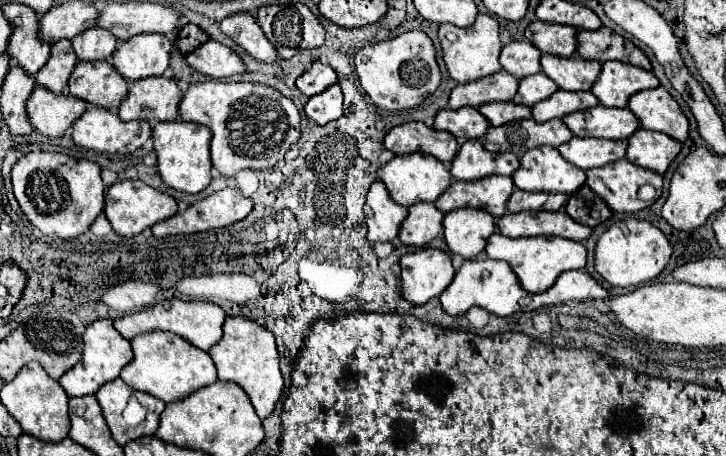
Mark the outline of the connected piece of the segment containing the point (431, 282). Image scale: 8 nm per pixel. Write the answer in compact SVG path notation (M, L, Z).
M422 248L418 252L406 254L402 256L400 266L402 266L402 274L400 274L402 296L412 304L426 304L430 298L440 296L454 278L454 266L452 266L450 254L436 248Z

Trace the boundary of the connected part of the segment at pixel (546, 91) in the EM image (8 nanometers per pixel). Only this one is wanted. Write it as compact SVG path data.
M538 72L534 76L520 80L520 88L514 96L514 102L524 104L524 106L534 106L536 102L552 96L556 90L558 90L558 86L544 72Z

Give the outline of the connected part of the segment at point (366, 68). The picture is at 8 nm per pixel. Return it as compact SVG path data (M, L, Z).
M404 32L392 40L368 44L356 54L354 64L364 92L378 108L388 112L400 112L418 106L440 84L436 50L424 32Z

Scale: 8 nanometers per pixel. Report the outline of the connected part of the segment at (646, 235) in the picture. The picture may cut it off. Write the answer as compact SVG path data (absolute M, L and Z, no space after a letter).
M628 218L626 220L626 236L624 230L618 224L612 224L596 244L596 270L602 274L604 280L608 280L612 286L638 286L644 284L652 278L656 278L664 266L668 264L672 256L672 246L664 232L650 224L648 220L638 220L638 218Z

